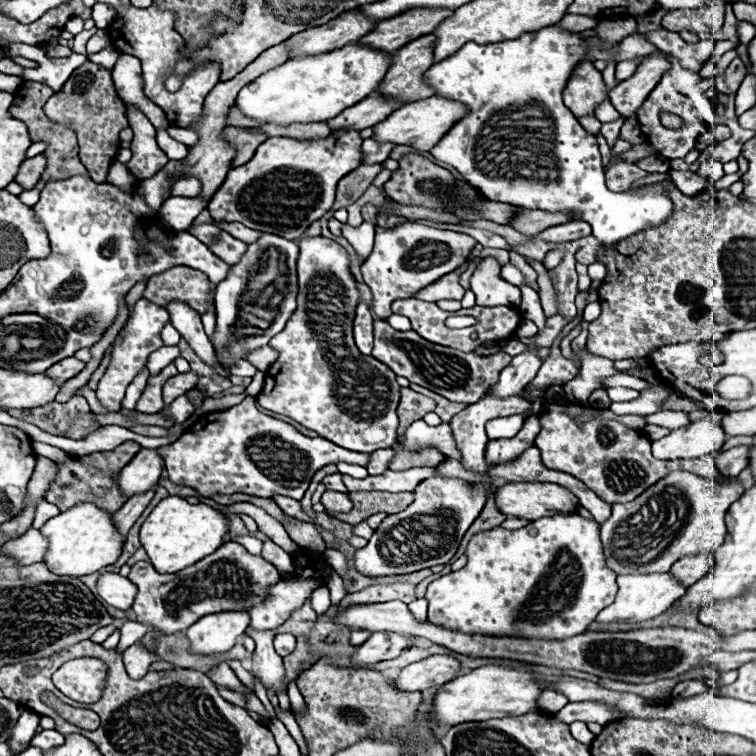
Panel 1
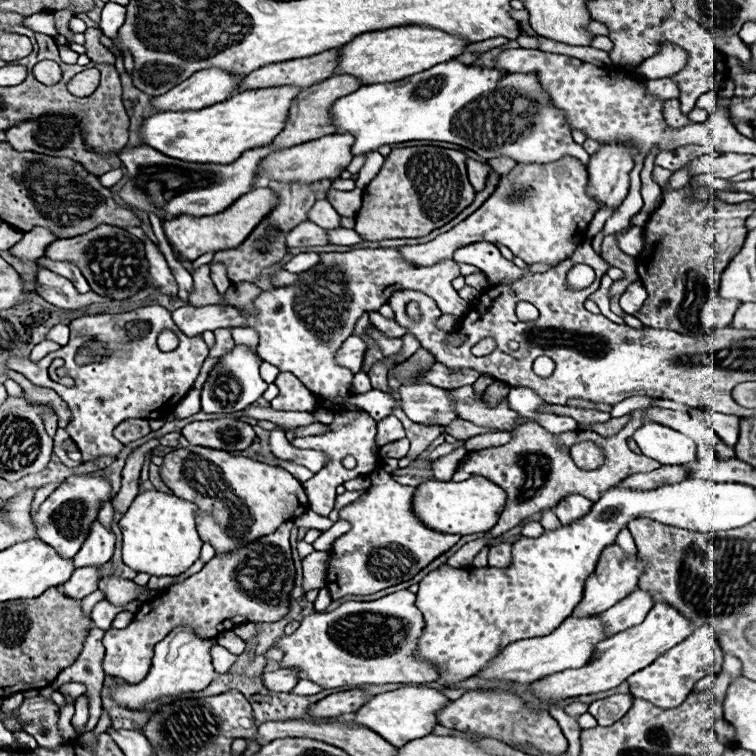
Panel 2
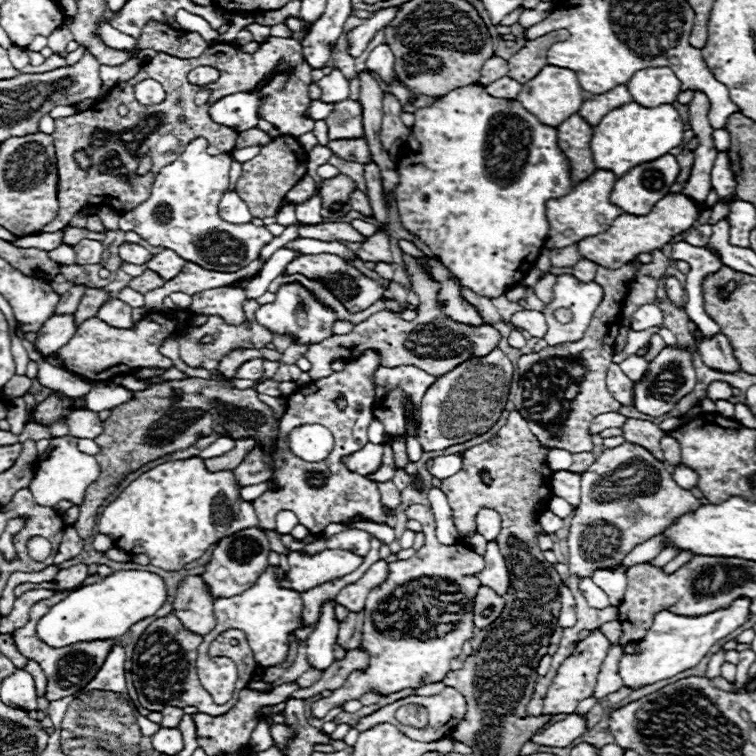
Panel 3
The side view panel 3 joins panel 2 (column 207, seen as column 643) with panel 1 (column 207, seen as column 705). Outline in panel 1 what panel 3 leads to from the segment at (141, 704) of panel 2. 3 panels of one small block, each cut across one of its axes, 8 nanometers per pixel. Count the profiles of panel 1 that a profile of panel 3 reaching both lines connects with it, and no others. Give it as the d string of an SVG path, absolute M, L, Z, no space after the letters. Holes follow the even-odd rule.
M218 612L206 614L194 622L186 636L190 640L190 654L222 654L228 652L250 624L248 612Z

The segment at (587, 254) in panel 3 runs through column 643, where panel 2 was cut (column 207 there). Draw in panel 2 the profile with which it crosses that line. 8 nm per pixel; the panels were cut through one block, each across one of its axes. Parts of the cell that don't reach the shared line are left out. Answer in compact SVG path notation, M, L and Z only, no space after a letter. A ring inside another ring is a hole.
M256 188L244 196L240 196L230 208L226 208L220 214L212 216L188 216L188 218L174 218L162 222L162 230L170 242L170 246L176 250L176 254L184 260L196 260L198 256L206 252L220 252L220 250L230 250L240 246L244 242L246 234L254 230L256 222L260 222L262 214L272 208L272 202L276 202L276 196L268 188Z

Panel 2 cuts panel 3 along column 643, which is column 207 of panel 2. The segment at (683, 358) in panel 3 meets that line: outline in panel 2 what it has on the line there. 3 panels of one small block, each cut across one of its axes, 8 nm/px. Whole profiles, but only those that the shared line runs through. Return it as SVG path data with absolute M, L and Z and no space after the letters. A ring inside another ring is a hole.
M234 346L234 350L222 356L220 364L210 372L202 388L202 410L208 414L216 414L216 412L230 414L230 412L240 412L250 404L254 404L258 398L262 398L268 384L260 378L258 366L260 366L258 356L254 356L244 346Z

